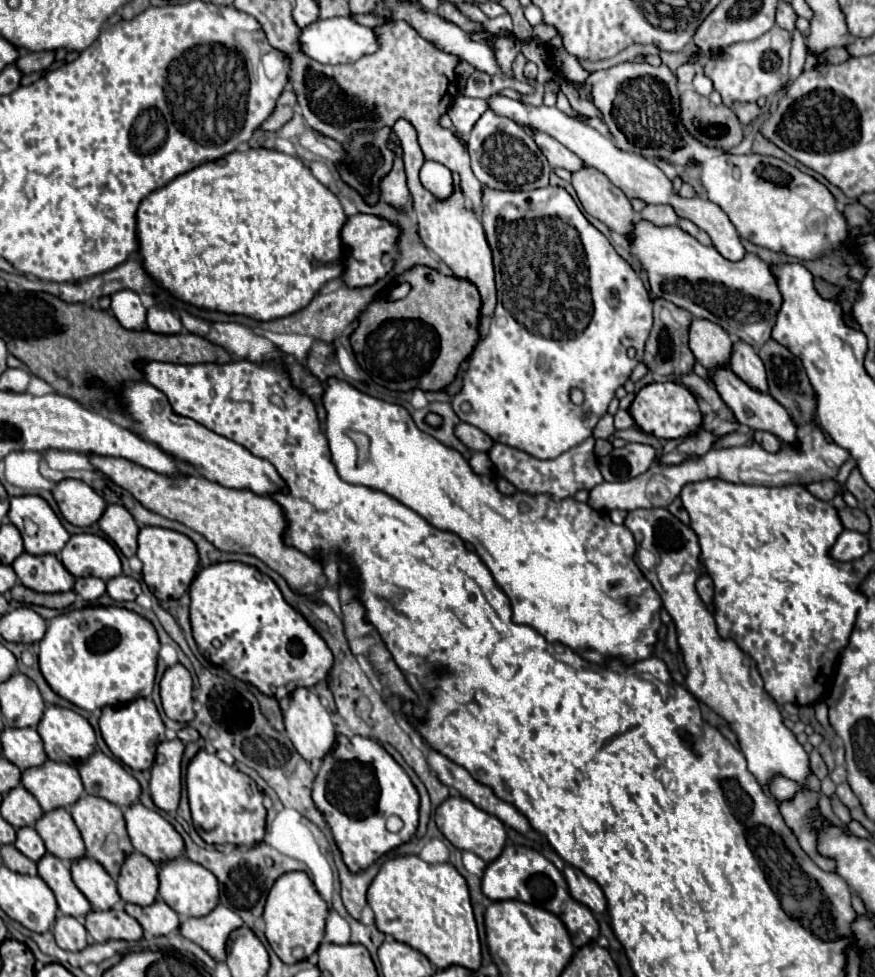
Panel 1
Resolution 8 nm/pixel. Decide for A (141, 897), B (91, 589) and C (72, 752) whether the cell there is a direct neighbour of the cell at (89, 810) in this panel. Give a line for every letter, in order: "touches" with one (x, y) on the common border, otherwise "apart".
A: touches (123, 864)
B: apart
C: apart

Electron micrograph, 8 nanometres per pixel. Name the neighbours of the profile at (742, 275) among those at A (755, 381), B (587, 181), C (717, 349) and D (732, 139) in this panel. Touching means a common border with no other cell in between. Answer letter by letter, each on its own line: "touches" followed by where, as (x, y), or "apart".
A: touches (746, 343)
B: touches (633, 229)
C: touches (718, 325)
D: apart

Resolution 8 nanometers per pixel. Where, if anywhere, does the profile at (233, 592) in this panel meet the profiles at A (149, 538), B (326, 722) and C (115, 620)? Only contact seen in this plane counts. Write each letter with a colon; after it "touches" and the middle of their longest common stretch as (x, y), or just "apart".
A: touches (192, 579)
B: touches (297, 687)
C: apart

